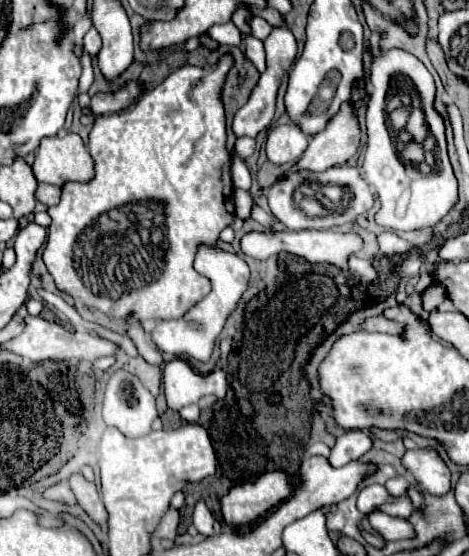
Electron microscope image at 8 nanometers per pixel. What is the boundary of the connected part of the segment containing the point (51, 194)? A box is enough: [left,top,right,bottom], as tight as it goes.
[36,183,62,207]

